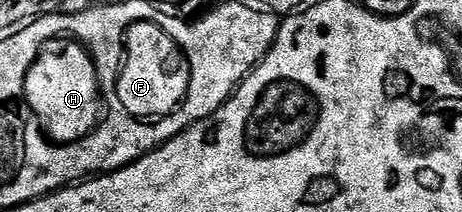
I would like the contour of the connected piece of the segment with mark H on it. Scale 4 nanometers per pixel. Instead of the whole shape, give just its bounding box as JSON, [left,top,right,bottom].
[25,39,101,145]

